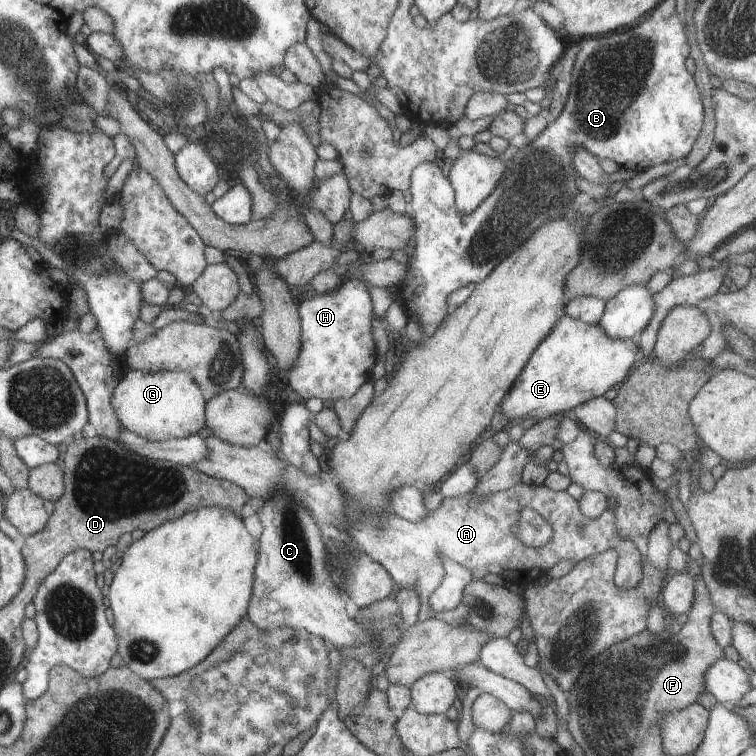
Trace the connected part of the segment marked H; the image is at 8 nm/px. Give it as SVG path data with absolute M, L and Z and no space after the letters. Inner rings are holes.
M360 278L344 280L332 293L306 298L298 307L301 317L301 352L295 366L286 372L289 389L305 402L315 396L320 400L350 398L366 380L372 378L372 366L377 359L377 346L372 336L372 300L368 287Z

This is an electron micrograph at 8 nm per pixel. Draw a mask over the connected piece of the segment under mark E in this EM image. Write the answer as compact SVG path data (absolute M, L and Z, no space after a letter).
M564 315L534 350L502 401L501 411L509 418L510 425L521 424L527 418L542 421L554 415L564 416L583 402L602 397L612 386L620 385L636 362L638 352L636 340L610 338L602 327Z

